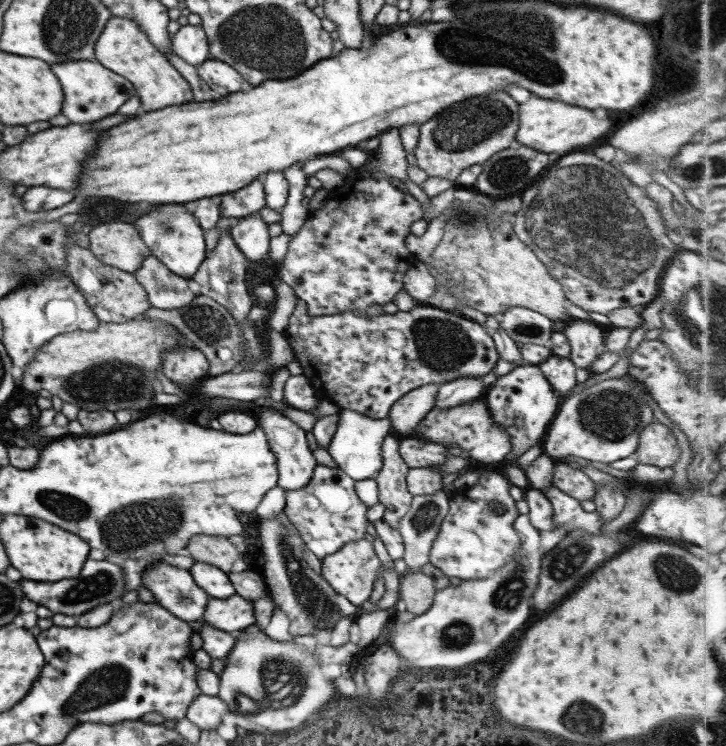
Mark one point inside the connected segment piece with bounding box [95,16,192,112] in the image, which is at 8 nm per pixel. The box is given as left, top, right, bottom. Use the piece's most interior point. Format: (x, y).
(123, 48)

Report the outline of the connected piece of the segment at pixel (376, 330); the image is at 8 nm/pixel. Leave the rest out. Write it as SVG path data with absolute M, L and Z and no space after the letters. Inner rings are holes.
M300 298L290 316L289 325L282 332L290 343L295 358L300 362L304 376L315 390L341 409L355 410L376 420L386 418L392 405L407 392L430 384L442 384L460 377L483 377L492 371L499 354L490 331L485 325L466 319L459 313L432 306L417 305L410 311L384 313L371 318L355 312L340 312L333 315L310 316L307 304ZM388 330L404 330L404 348L392 348L386 340Z

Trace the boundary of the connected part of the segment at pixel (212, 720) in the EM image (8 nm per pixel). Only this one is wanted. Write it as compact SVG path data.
M204 693L196 696L188 705L186 718L203 730L215 730L222 722L222 715L229 711L227 704L219 696Z

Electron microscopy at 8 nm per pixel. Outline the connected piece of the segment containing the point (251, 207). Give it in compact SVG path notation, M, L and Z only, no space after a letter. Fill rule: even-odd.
M253 180L246 188L232 192L228 198L222 196L220 205L221 216L226 218L244 218L249 215L258 214L264 207L265 192L260 180Z

